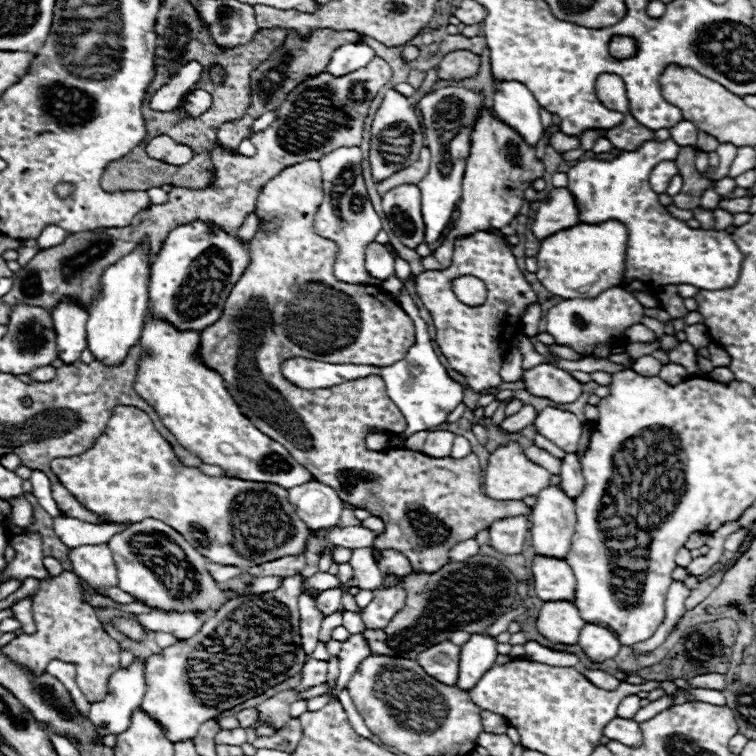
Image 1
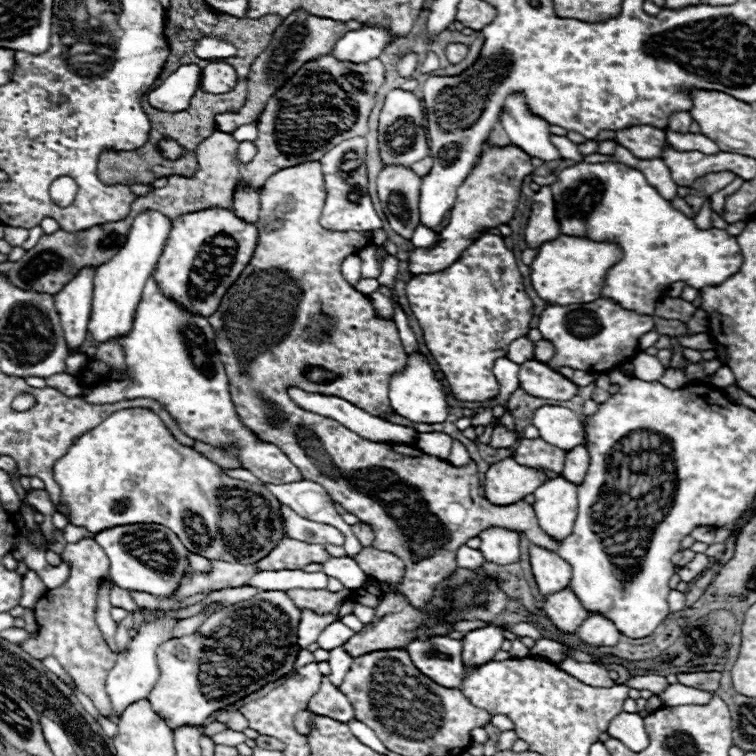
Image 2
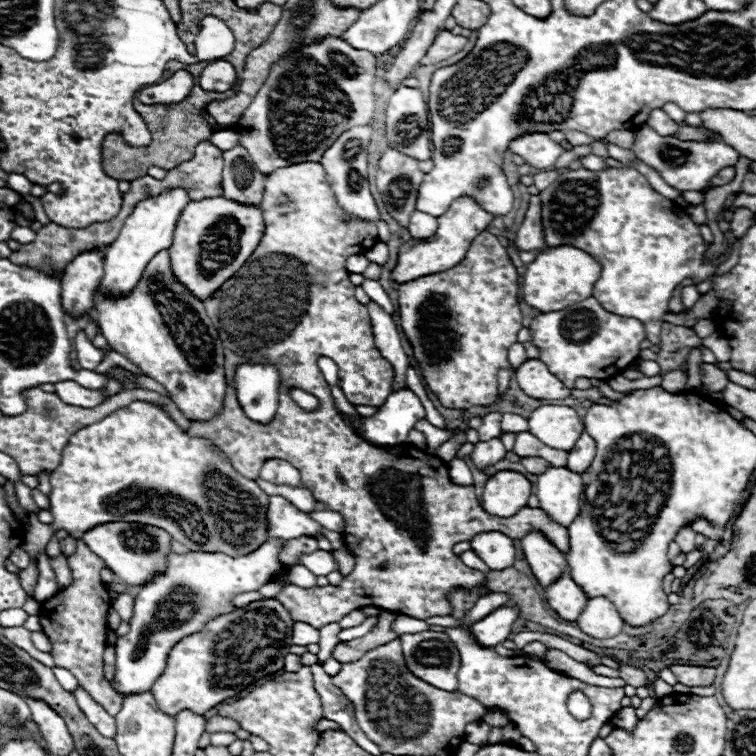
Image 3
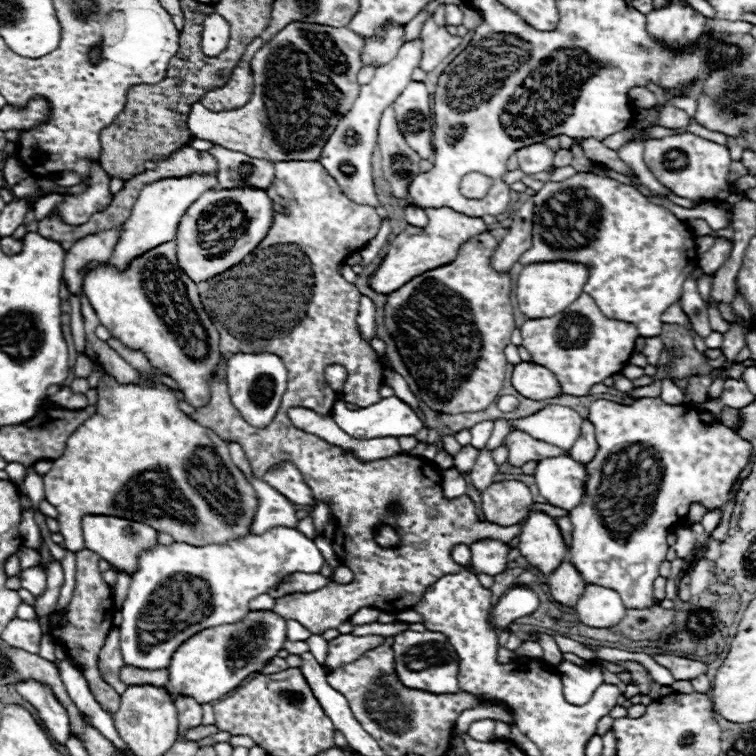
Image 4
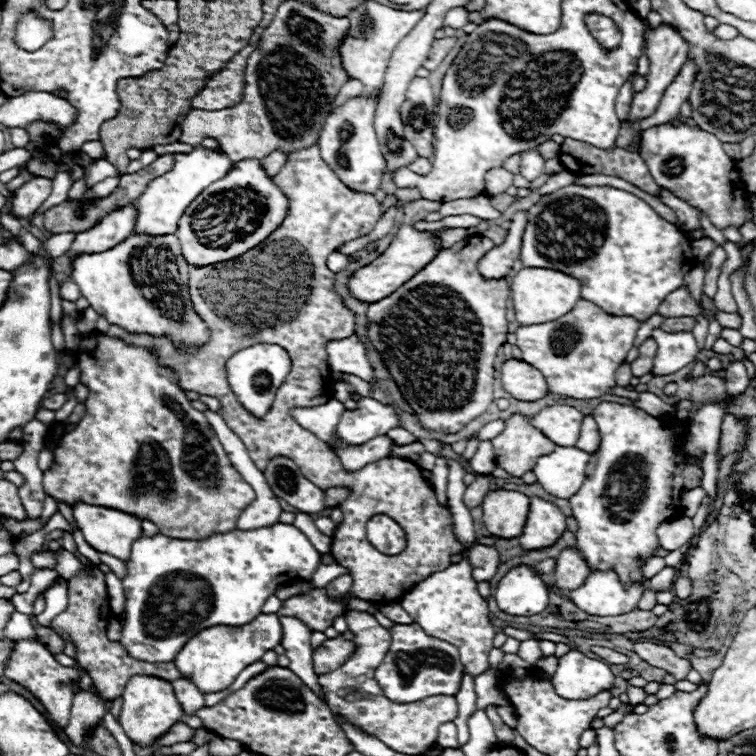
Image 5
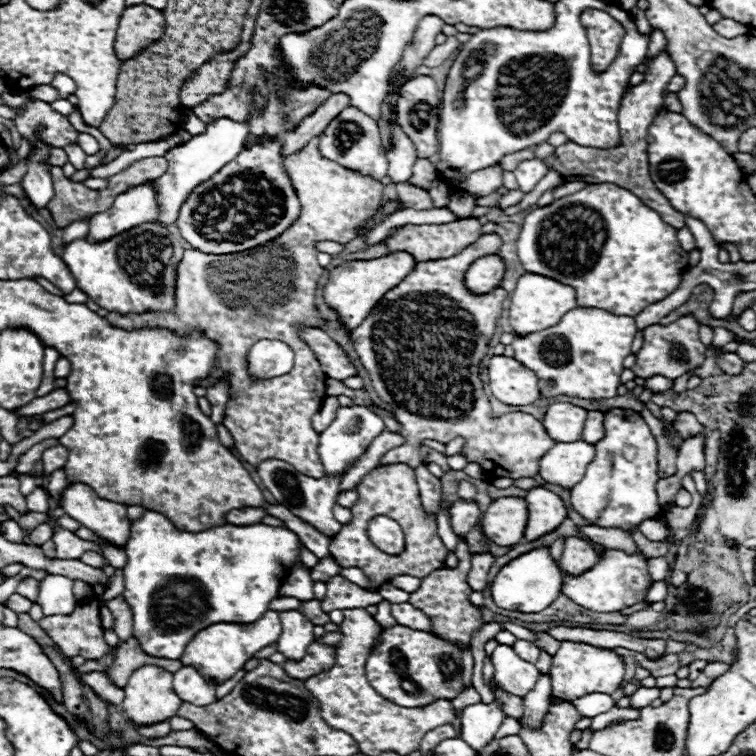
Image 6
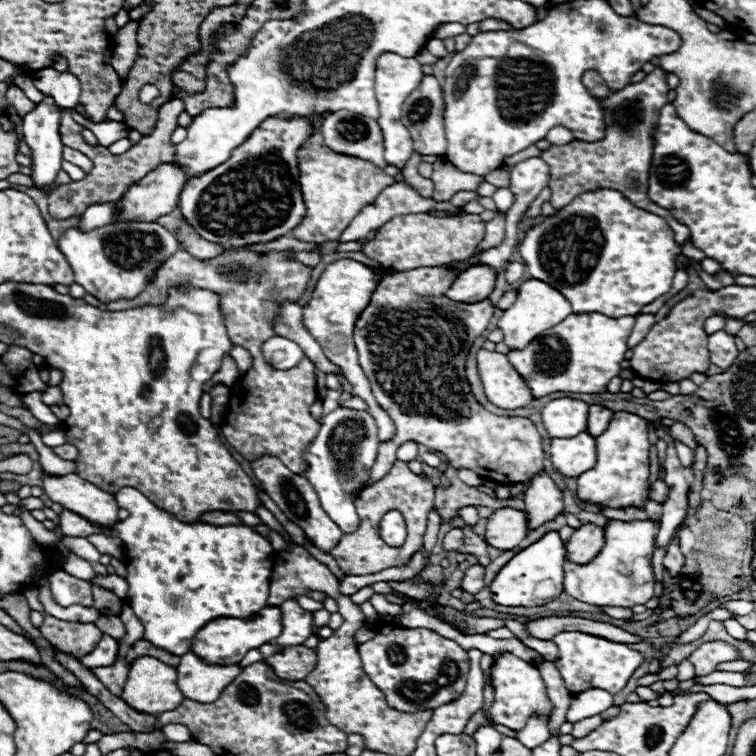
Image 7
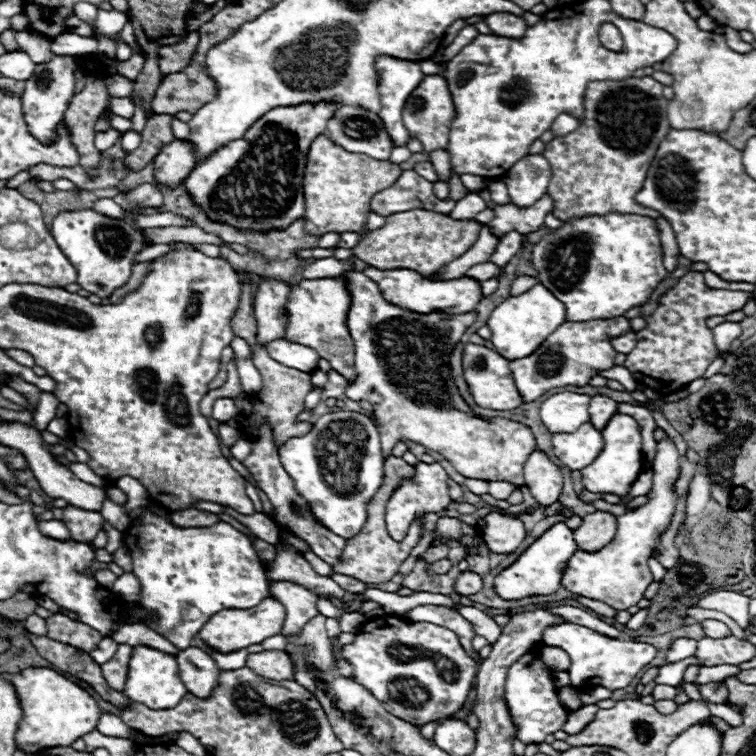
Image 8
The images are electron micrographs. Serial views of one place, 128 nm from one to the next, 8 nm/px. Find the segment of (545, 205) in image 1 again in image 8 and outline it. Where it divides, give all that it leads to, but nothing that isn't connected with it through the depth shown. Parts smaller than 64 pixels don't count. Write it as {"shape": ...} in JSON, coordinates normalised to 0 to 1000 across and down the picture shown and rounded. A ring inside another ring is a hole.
{"shape":[[[487,354],[481,357],[487,368],[495,373],[503,373],[503,384],[508,384],[508,394],[513,399],[524,399],[526,405],[540,405],[540,410],[556,410],[558,415],[569,415],[571,410],[587,410],[598,415],[614,415],[619,410],[627,410],[630,402],[638,397],[638,381],[630,368],[601,368],[587,373],[569,373],[566,368],[556,365],[548,357],[497,357]]]}

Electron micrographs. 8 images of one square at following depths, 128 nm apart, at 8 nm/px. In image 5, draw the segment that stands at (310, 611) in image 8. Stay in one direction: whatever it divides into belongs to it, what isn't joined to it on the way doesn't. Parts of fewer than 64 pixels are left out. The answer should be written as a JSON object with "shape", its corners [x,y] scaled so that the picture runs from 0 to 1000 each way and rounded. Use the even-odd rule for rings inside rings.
{"shape":[[[370,815],[373,823],[373,854],[378,857],[378,868],[384,870],[384,886],[402,899],[402,905],[431,929],[426,907],[421,905],[421,892],[415,889],[413,878],[413,854],[410,854],[410,839],[413,833],[386,815]]]}

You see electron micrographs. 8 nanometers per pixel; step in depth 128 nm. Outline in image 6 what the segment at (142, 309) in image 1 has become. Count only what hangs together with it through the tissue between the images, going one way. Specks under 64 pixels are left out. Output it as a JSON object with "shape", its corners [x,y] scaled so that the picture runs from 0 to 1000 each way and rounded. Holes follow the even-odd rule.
{"shape":[[[291,156],[291,161],[275,164],[272,175],[265,180],[254,180],[251,188],[238,190],[228,198],[220,201],[220,212],[222,212],[222,225],[220,230],[214,230],[212,235],[204,238],[204,251],[206,251],[206,267],[209,267],[209,288],[206,296],[214,299],[225,299],[233,294],[238,272],[243,270],[243,265],[249,262],[249,257],[270,238],[280,235],[283,230],[288,230],[302,214],[307,214],[317,198],[323,196],[323,188],[328,183],[328,167],[325,164],[315,164],[307,161],[302,156]]]}

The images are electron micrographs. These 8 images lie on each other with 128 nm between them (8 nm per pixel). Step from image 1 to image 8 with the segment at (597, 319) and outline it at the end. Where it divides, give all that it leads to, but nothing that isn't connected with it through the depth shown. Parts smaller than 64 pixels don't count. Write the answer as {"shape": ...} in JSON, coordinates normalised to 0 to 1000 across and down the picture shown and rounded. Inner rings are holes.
{"shape":[[[825,418],[796,421],[780,426],[746,426],[738,431],[701,471],[677,476],[675,489],[680,505],[696,532],[706,532],[720,519],[738,511],[775,511],[791,492],[812,487],[812,471],[817,468],[807,450],[833,439],[833,423]]]}

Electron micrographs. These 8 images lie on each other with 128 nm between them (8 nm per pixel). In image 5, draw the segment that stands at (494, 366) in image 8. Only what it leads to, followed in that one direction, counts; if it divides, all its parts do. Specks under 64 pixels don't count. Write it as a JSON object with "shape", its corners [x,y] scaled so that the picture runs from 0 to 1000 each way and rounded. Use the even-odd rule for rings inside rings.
{"shape":[[[690,476],[667,479],[661,489],[661,503],[667,516],[683,529],[709,532],[725,521],[725,508],[717,492]]]}

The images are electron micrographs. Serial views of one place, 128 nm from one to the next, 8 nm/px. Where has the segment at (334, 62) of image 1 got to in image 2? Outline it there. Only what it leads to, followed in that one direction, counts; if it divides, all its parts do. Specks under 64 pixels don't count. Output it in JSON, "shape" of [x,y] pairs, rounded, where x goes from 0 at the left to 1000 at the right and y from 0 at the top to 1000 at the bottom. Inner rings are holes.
{"shape":[[[481,34],[471,42],[455,45],[455,50],[450,50],[450,56],[444,56],[439,71],[444,79],[476,85],[476,82],[500,77],[505,63],[516,56],[521,56],[521,50],[516,50],[505,37]]]}

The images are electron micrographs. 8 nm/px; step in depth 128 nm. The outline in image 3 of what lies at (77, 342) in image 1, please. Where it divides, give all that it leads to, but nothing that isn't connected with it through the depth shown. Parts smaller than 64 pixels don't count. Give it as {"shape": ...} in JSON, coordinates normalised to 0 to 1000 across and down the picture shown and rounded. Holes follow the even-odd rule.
{"shape":[[[111,333],[98,341],[82,365],[82,407],[103,421],[124,407],[124,386],[138,365],[138,333]]]}

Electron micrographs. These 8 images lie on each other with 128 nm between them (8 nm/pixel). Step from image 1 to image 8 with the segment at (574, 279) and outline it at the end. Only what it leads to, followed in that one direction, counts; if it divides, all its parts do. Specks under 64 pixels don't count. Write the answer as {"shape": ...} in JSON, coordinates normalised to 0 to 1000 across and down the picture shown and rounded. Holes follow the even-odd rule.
{"shape":[[[706,376],[698,386],[667,397],[646,421],[646,434],[651,437],[648,452],[653,455],[653,463],[659,468],[667,468],[667,474],[693,474],[720,452],[720,447],[735,437],[749,423],[749,407],[746,402],[717,376]]]}

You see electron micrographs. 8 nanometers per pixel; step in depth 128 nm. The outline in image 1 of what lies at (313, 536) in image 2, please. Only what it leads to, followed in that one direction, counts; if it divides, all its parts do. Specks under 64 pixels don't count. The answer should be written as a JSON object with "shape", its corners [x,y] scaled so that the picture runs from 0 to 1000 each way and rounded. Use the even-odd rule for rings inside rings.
{"shape":[[[460,696],[460,698],[444,698],[434,706],[434,720],[455,722],[455,725],[484,725],[492,722],[492,717],[500,712],[492,701],[481,696]]]}

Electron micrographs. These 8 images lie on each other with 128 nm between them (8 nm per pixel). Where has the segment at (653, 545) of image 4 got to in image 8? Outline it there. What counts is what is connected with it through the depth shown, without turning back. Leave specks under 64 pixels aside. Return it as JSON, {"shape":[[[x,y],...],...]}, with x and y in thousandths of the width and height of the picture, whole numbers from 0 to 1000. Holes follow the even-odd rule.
{"shape":[[[812,548],[804,563],[796,569],[799,593],[791,606],[770,622],[770,643],[788,653],[815,653],[828,656],[836,646],[839,635],[847,630],[852,619],[852,601],[849,601],[849,577],[844,558],[831,548]]]}

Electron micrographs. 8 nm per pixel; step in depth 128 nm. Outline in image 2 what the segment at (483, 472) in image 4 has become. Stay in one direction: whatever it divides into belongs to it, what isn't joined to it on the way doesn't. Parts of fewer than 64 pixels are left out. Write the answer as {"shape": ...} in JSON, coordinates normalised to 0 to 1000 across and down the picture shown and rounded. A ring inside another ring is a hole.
{"shape":[[[659,563],[659,566],[653,569],[653,574],[651,574],[648,587],[651,587],[653,593],[675,593],[675,590],[683,587],[683,582],[685,582],[685,571],[672,569],[669,563]]]}

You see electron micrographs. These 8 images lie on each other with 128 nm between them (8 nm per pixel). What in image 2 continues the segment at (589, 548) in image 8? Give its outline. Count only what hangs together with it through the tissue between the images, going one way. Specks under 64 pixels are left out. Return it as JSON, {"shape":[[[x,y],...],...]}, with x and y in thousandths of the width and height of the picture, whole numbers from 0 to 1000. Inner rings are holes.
{"shape":[[[754,778],[722,788],[720,812],[746,839],[762,836],[772,817],[778,817],[778,810]]]}

